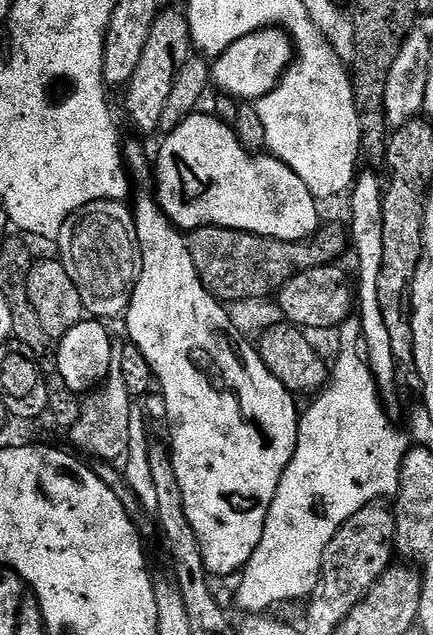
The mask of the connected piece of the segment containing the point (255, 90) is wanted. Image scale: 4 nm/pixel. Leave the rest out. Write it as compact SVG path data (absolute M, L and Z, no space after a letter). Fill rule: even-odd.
M266 27L242 39L236 39L211 63L211 83L218 92L231 95L238 101L262 99L285 74L295 58L295 48L286 32L275 27Z

